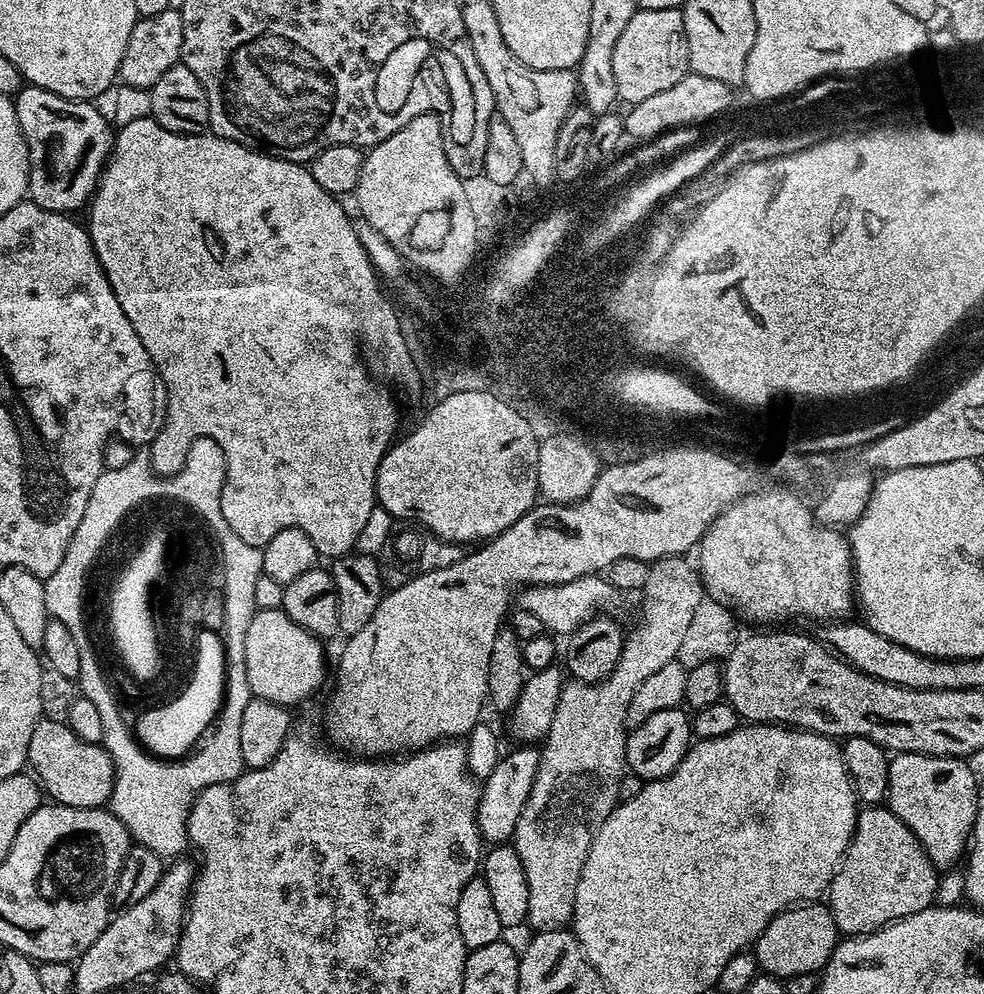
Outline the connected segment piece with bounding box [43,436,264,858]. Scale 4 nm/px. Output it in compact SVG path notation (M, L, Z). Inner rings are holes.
M197 436L191 441L188 453L184 456L184 465L167 477L158 478L152 470L150 456L147 451L140 450L133 460L125 462L121 468L109 467L94 482L94 490L90 494L90 502L86 502L86 514L82 522L78 522L78 530L74 530L74 538L70 538L70 546L66 546L66 554L62 558L62 566L54 570L48 579L43 581L45 600L54 606L55 619L61 620L74 634L74 642L78 642L78 654L82 654L82 670L78 681L79 691L94 707L102 718L102 747L110 754L112 764L116 767L116 781L112 787L110 811L126 826L129 837L139 847L154 850L161 858L176 858L181 855L188 843L188 815L196 795L215 784L228 784L236 780L245 771L242 758L242 746L238 746L238 733L242 727L242 710L246 710L246 702L250 699L248 679L246 678L246 630L252 621L252 615L258 611L256 607L256 583L264 571L262 566L263 551L238 538L224 517L224 451L218 442L205 436ZM136 492L184 492L188 500L196 500L196 508L208 517L216 533L221 534L224 556L227 557L227 575L225 576L223 627L224 641L222 647L227 660L227 676L224 682L224 698L219 715L215 719L210 735L195 750L185 755L169 755L155 753L139 744L131 728L120 724L120 716L116 716L116 708L112 708L112 696L104 692L104 684L100 684L100 676L96 676L96 659L98 652L92 649L88 636L84 633L84 617L86 610L79 607L81 581L84 571L92 570L96 561L92 559L97 545L105 539L105 533L112 528L121 512L127 512L132 500L136 500Z

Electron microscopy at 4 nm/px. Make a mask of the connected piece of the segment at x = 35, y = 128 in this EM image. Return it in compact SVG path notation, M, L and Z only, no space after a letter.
M25 86L14 97L18 122L29 148L29 180L27 195L31 203L51 212L76 214L80 207L87 205L96 194L100 174L109 156L112 155L114 128L109 117L103 116L95 103L86 100L71 100L48 92L45 88Z

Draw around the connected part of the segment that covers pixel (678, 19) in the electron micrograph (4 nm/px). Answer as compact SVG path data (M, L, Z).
M640 8L630 18L626 31L614 46L614 82L618 82L618 97L631 106L653 94L670 90L674 82L689 75L688 43L684 33L684 13L679 8L646 10Z

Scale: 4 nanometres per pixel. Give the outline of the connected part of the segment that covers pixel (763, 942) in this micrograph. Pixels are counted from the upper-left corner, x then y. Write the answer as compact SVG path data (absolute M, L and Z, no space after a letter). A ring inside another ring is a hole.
M804 902L785 908L768 923L756 939L754 955L761 973L777 978L819 974L828 965L838 943L832 911L824 902Z

